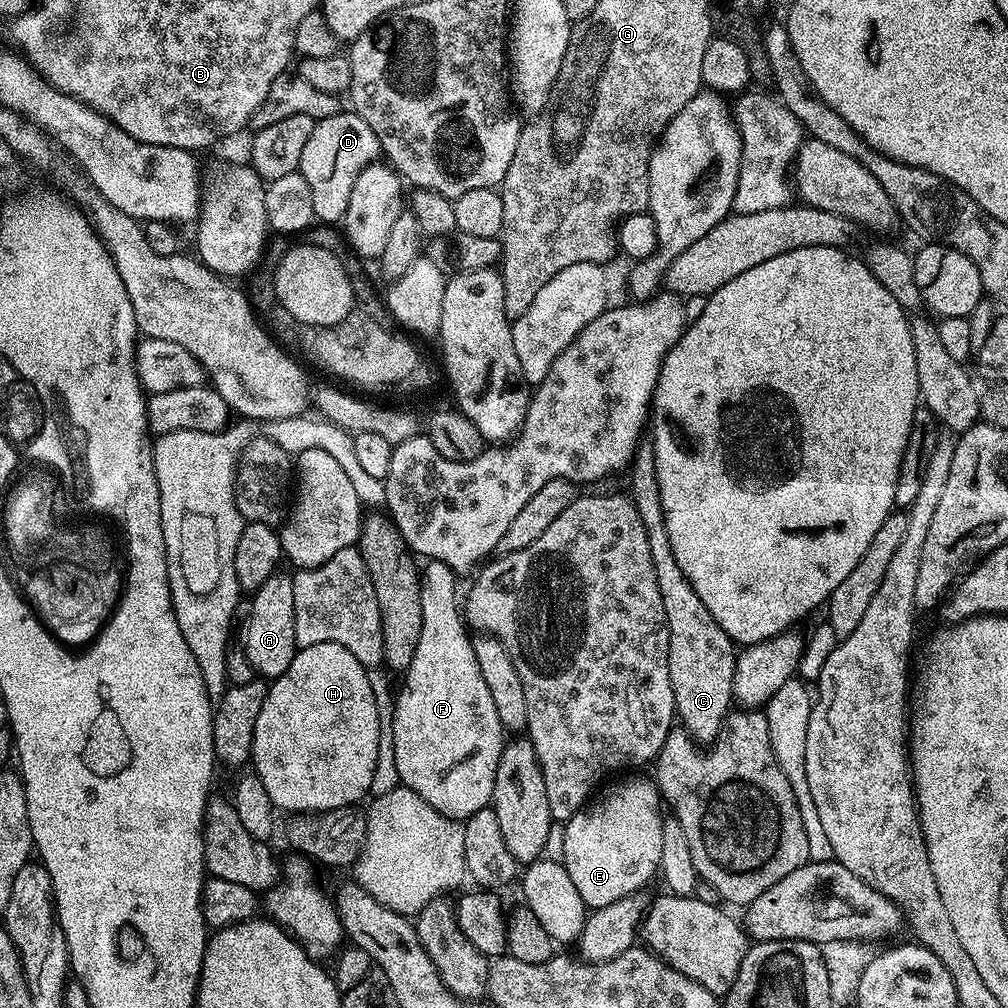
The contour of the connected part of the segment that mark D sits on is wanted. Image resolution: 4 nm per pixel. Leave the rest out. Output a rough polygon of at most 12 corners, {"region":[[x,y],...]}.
{"region":[[357,112],[316,122],[298,170],[317,221],[343,221],[378,138]]}

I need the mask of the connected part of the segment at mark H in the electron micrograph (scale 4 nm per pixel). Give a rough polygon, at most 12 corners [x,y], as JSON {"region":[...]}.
{"region":[[346,646],[268,684],[250,768],[273,809],[369,795],[380,711]]}

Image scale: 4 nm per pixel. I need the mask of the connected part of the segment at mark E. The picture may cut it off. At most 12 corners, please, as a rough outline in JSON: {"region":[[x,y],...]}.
{"region":[[655,779],[601,791],[564,824],[562,863],[589,909],[657,875]]}

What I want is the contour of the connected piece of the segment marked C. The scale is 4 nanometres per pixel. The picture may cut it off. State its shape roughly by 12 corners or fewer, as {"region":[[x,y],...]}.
{"region":[[651,443],[628,480],[670,630],[670,686],[693,740],[734,704],[738,648],[670,547]]}

